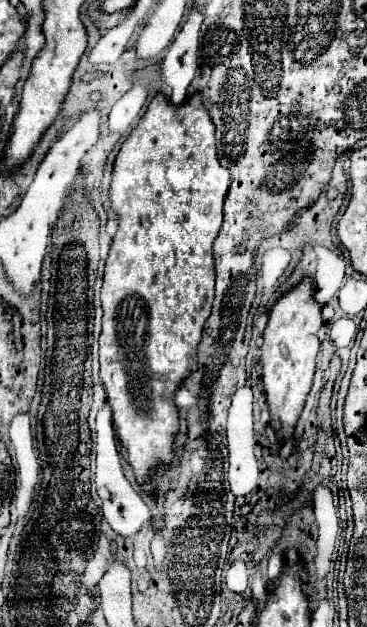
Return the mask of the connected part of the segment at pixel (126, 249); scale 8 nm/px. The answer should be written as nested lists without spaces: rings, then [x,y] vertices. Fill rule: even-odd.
[[[157,93],[139,125],[121,145],[111,171],[109,207],[115,211],[119,227],[103,271],[103,327],[99,337],[101,381],[113,409],[113,425],[127,449],[127,461],[137,481],[149,491],[155,491],[149,485],[155,477],[151,469],[155,465],[167,467],[173,459],[171,445],[179,429],[173,393],[197,369],[197,345],[213,305],[215,269],[211,247],[223,223],[227,189],[229,169],[217,159],[215,125],[199,93],[193,93],[181,105],[171,105],[163,93]]]

